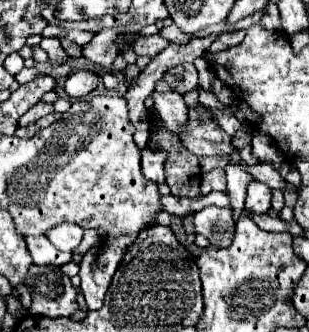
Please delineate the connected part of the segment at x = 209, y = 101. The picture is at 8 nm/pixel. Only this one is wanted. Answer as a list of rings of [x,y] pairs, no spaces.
[[[199,85],[197,86],[197,90],[199,90],[199,102],[204,106],[208,106],[209,108],[218,108],[218,109],[227,109],[228,106],[223,105],[213,93],[206,92]]]

